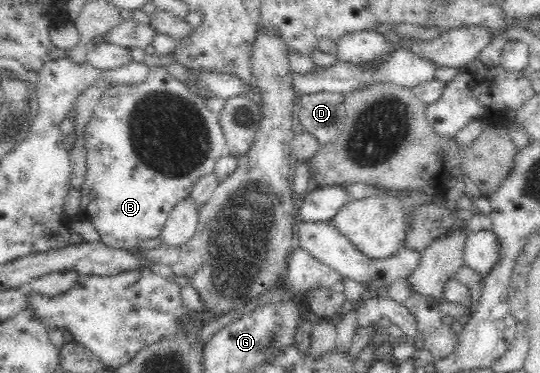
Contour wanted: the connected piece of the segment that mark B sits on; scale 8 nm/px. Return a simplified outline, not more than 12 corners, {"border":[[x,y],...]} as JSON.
{"border":[[161,65],[106,87],[84,128],[81,220],[159,237],[228,153]]}

